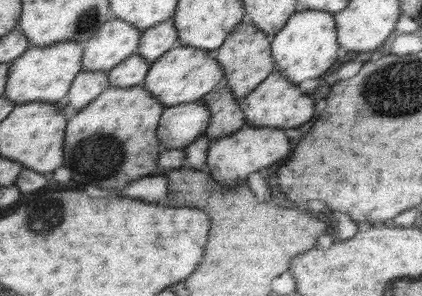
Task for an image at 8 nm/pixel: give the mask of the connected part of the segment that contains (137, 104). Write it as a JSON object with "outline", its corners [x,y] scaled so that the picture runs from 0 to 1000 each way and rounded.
{"outline":[[[339,291],[313,297],[251,297],[213,351],[194,365],[161,405],[156,466],[152,466],[152,561],[171,574],[171,601],[180,615],[232,622],[251,601],[265,608],[265,635],[289,642],[303,615],[374,581],[374,530],[389,500],[372,463],[374,416],[379,412],[391,358],[341,304]]]}

